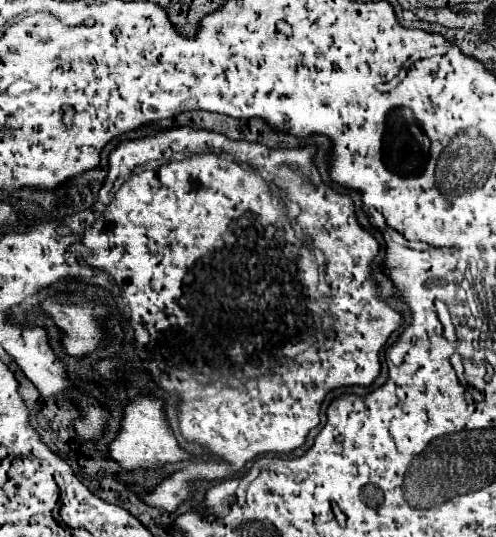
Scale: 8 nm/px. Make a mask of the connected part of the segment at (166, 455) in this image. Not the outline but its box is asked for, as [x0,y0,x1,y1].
[110,395,190,471]

